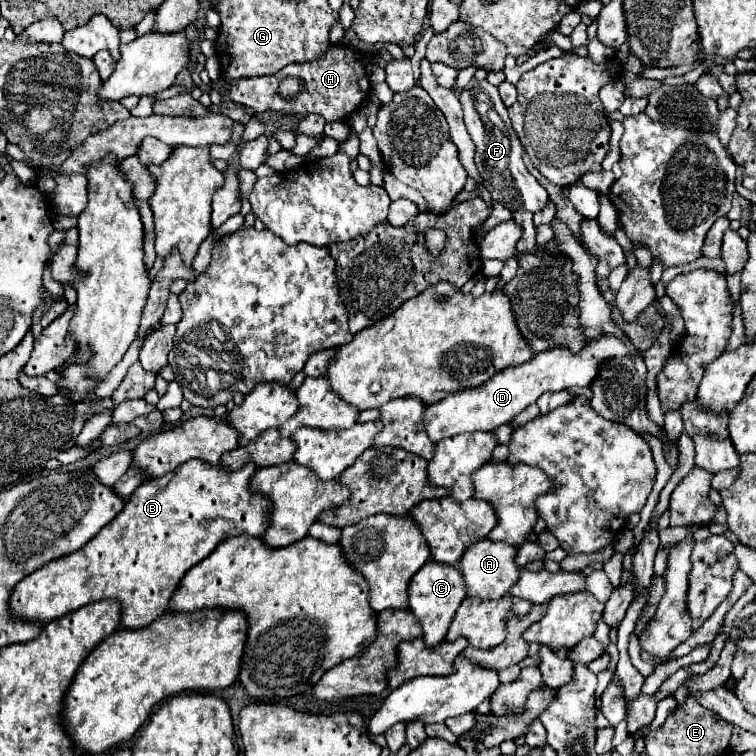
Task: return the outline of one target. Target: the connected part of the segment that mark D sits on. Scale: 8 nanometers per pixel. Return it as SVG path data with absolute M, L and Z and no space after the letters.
M604 336L588 342L582 352L574 354L568 348L552 348L542 354L536 354L530 362L520 366L504 368L494 374L486 384L474 390L462 390L446 396L438 404L426 406L424 410L424 426L428 438L436 444L444 438L464 434L464 432L494 432L498 426L508 424L520 414L528 404L536 402L544 392L558 392L570 386L588 386L592 378L598 374L598 366L614 356L626 356L628 348L622 340L614 336Z

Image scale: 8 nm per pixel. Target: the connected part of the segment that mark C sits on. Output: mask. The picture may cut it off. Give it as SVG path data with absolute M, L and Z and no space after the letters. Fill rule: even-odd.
M430 560L412 578L410 588L408 588L410 612L416 616L418 624L422 626L422 630L424 630L422 638L424 638L424 644L428 648L438 646L444 640L448 626L450 626L450 622L452 622L452 618L454 618L454 614L464 598L466 598L466 586L464 586L462 574L458 572L456 566L446 566L446 564Z

